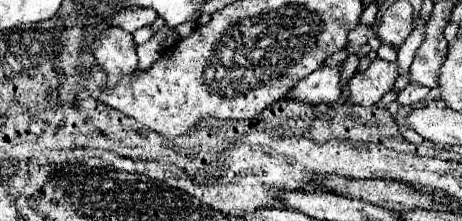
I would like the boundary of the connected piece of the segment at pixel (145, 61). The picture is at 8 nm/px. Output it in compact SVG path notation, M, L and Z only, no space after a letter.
M165 25L165 27L163 27L157 35L153 35L149 41L137 45L137 55L139 55L139 67L137 67L137 73L147 71L147 69L159 59L159 55L161 55L161 47L159 47L161 39L167 37L169 33L175 33L175 31L177 31L177 29L169 29L169 27Z

